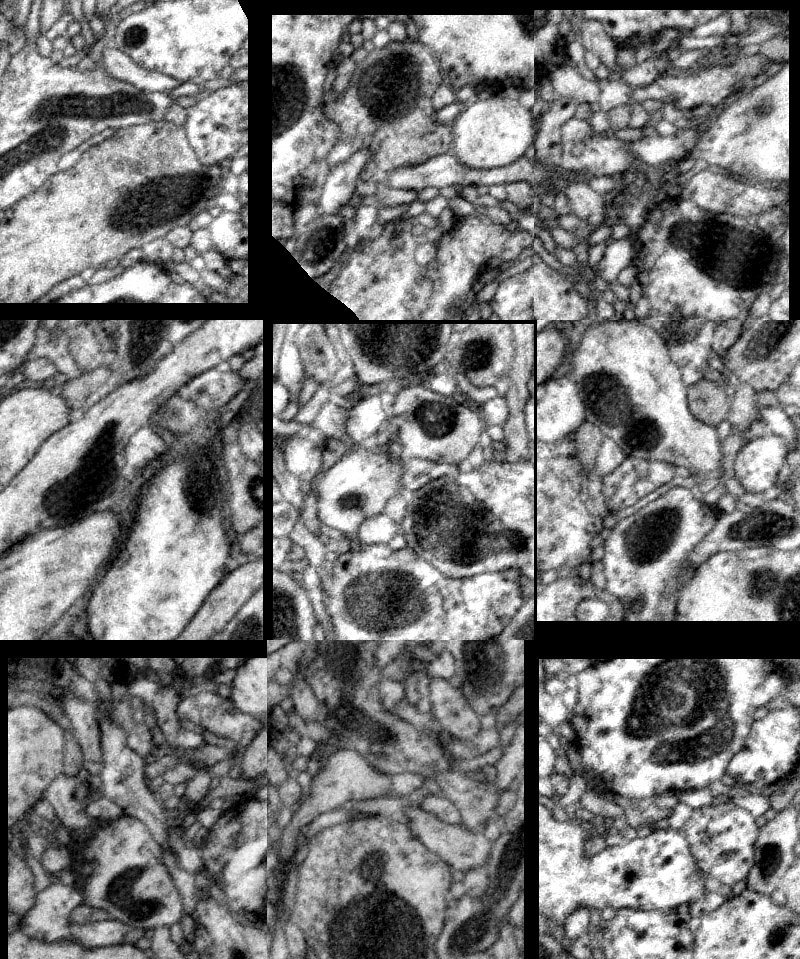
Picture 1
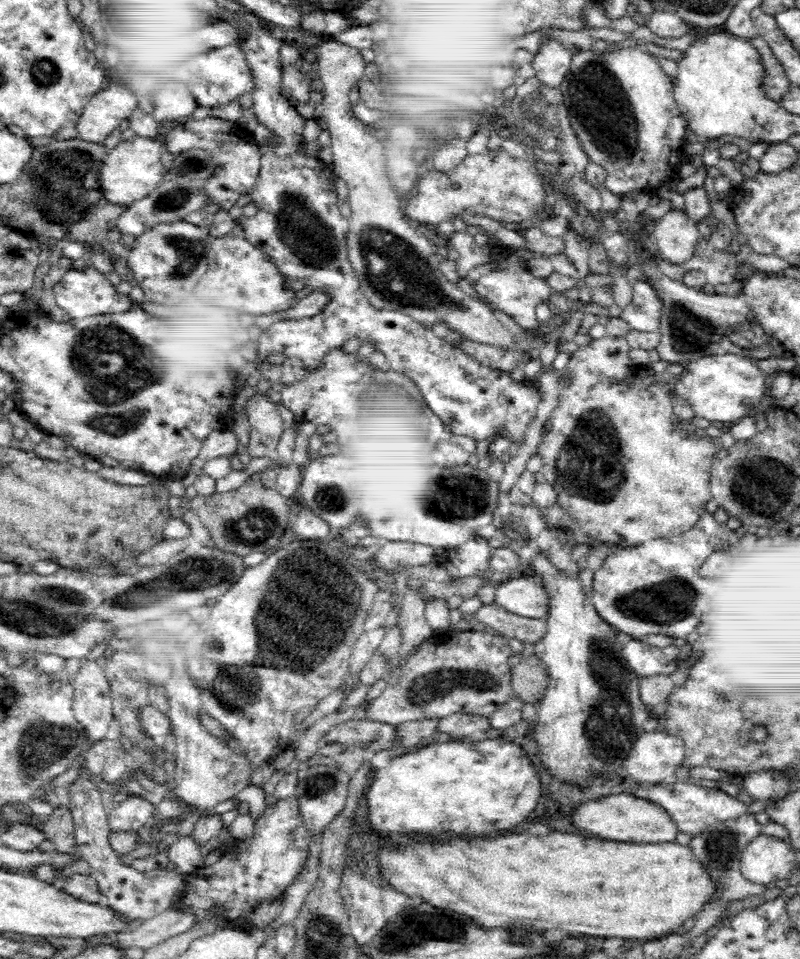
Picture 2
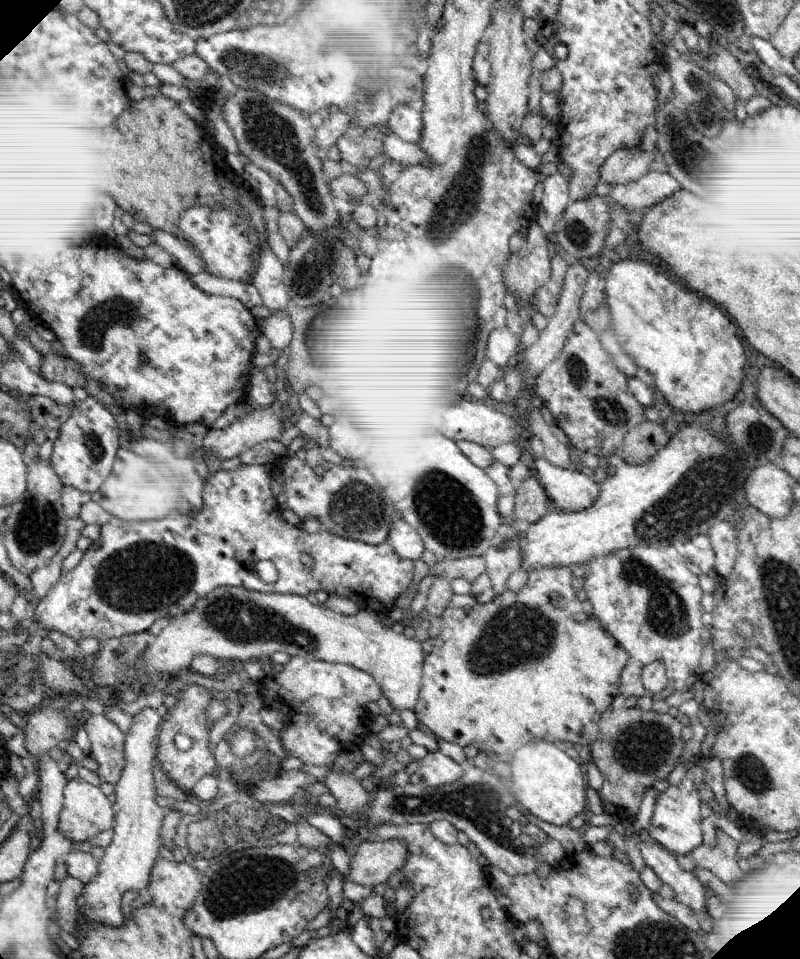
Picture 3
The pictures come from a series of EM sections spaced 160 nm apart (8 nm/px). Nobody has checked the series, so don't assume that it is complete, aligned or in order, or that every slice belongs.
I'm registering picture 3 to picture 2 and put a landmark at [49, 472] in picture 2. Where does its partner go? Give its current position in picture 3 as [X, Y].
[163, 222]

